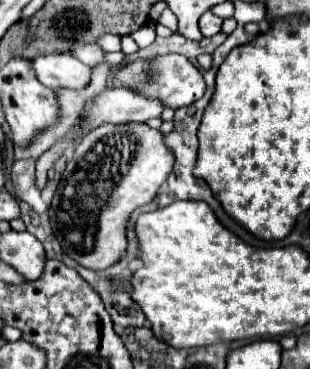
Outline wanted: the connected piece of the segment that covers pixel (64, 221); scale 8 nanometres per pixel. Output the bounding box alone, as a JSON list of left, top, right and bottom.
[48,122,174,270]

